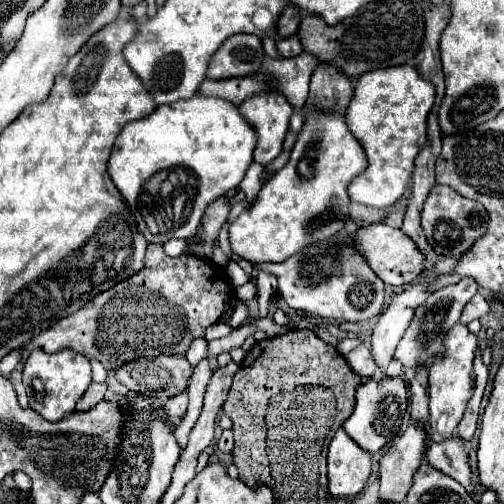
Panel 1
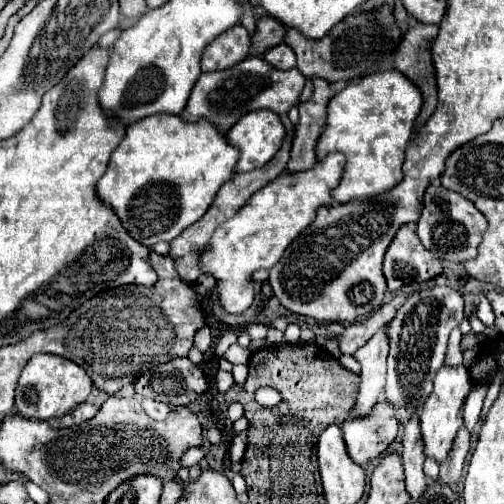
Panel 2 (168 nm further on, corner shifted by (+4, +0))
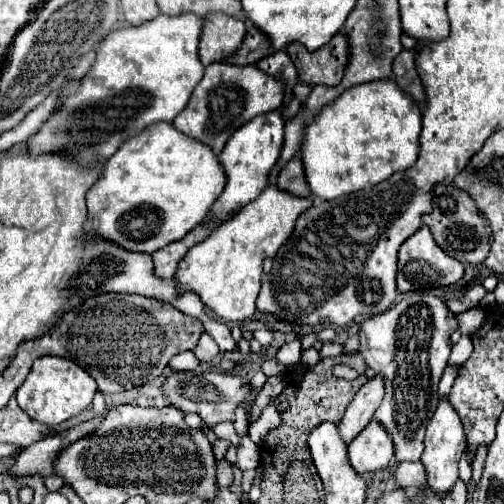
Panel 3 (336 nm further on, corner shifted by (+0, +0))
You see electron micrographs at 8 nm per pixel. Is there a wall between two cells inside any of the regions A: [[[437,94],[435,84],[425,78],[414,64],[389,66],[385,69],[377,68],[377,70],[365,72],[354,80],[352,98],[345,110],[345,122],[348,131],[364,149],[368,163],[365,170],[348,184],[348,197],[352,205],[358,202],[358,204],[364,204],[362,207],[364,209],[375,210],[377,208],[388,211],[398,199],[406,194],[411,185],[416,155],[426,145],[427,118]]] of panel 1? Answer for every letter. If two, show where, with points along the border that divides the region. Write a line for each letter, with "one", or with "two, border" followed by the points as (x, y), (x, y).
A: one

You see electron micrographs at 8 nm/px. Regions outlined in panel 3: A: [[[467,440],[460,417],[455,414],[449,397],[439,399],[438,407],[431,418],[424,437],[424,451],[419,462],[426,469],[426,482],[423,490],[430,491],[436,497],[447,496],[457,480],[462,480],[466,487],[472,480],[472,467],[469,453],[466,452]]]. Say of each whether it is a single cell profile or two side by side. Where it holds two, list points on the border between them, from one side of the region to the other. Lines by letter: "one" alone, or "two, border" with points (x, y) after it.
A: two, border (465, 451), (458, 463), (459, 479)

